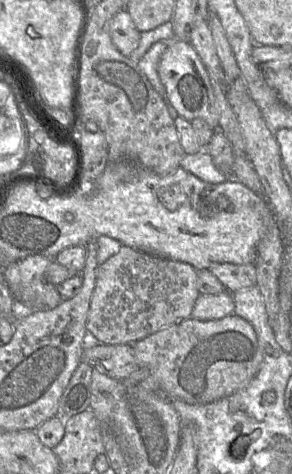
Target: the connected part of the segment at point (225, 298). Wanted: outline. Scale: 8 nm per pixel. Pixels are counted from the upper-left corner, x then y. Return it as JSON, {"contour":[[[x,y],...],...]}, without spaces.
{"contour":[[[225,290],[216,295],[200,294],[193,307],[191,317],[196,320],[218,320],[234,314],[233,294]]]}

